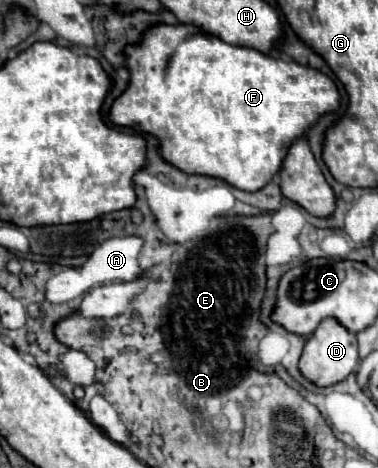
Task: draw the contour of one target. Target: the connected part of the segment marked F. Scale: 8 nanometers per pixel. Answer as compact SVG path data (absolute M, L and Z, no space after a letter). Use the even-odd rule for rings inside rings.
M155 24L143 32L143 38L139 44L127 44L123 54L125 54L125 68L129 70L129 84L123 90L123 94L119 98L115 98L115 102L109 110L109 120L117 126L133 128L139 134L153 134L159 140L159 154L169 164L177 166L181 172L221 178L239 190L247 190L247 192L249 190L261 190L261 186L265 186L265 182L269 182L277 174L277 170L281 168L281 158L285 158L285 150L289 150L289 146L297 138L303 138L305 130L311 124L315 124L321 114L339 108L339 92L337 92L335 82L329 76L321 74L319 70L309 68L309 66L301 66L289 58L261 54L259 50L253 50L253 48L229 46L227 42L221 42L219 38L203 34L203 32L195 30L195 26L189 26L189 24Z

